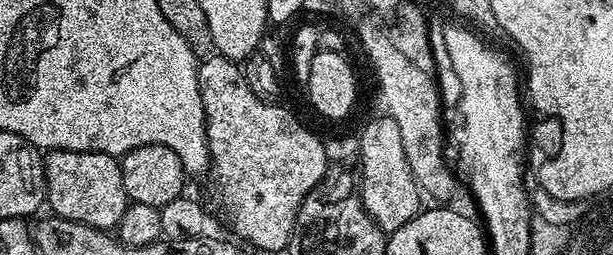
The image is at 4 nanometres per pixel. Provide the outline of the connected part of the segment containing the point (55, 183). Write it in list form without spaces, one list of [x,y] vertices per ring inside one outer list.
[[[51,149],[44,154],[45,195],[56,216],[75,223],[87,223],[96,229],[116,230],[131,202],[123,191],[123,175],[118,158],[106,153],[84,153]]]

